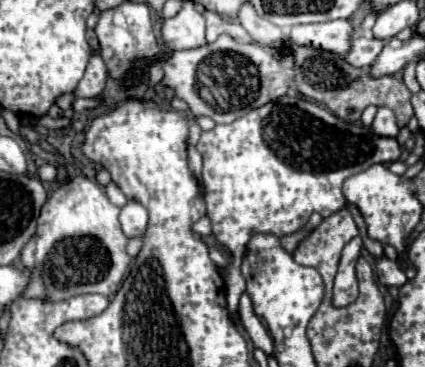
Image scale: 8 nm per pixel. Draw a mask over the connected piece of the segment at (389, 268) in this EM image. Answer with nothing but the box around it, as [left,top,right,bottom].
[376,256,408,288]

